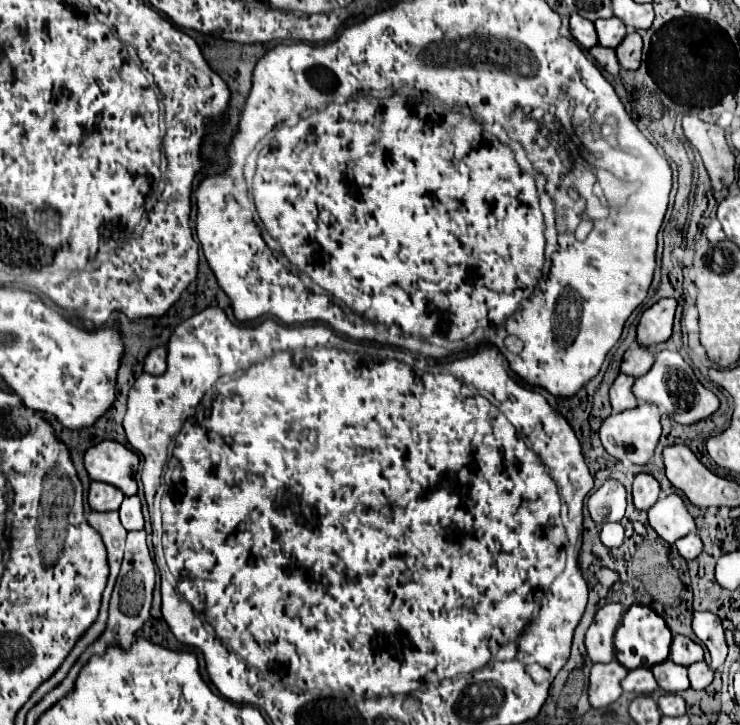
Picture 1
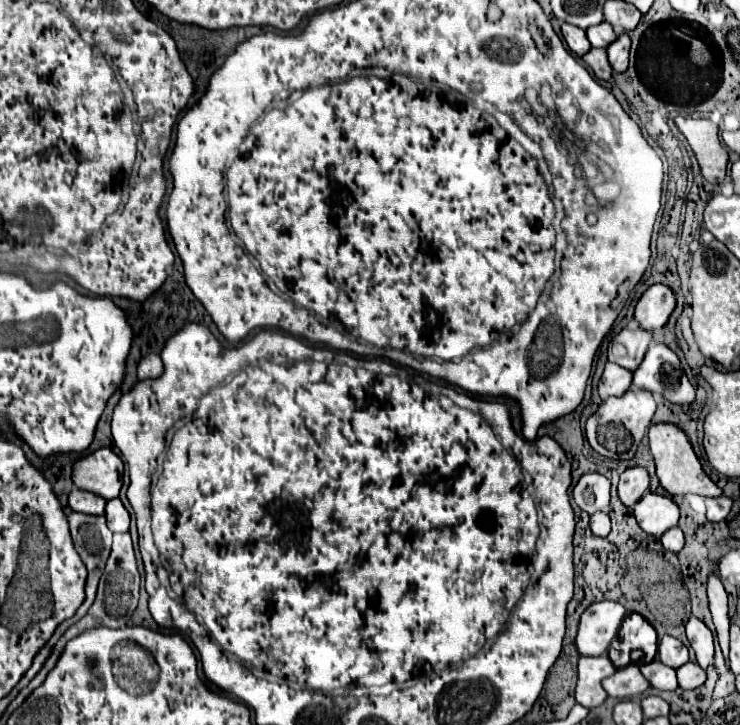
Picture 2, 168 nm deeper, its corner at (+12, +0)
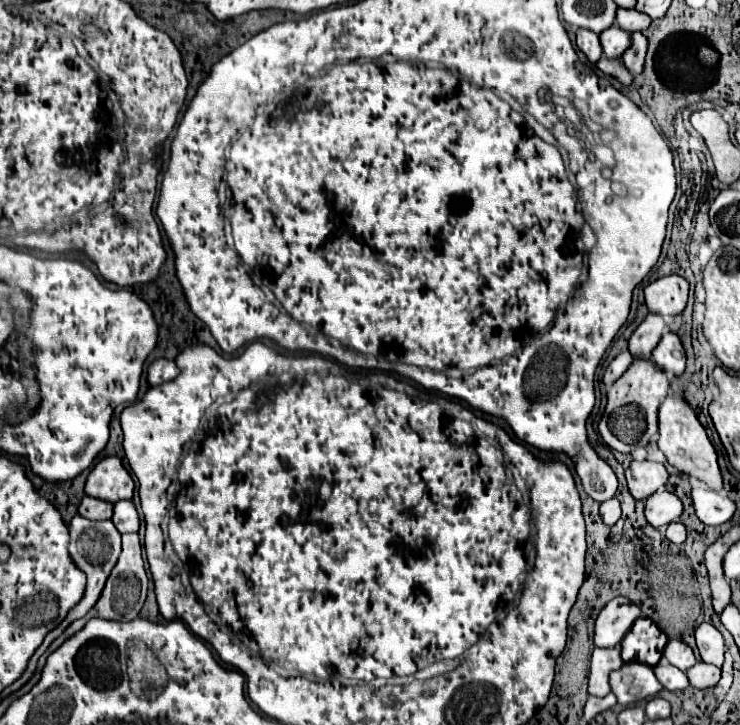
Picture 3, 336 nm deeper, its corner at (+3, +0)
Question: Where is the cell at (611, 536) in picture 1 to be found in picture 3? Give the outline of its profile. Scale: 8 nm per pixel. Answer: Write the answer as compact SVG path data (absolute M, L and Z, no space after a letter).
M611 499L611 501L601 503L599 513L601 513L603 523L605 523L605 525L609 525L609 527L613 527L613 525L619 521L619 517L621 517L621 507L619 507L619 501L617 501L617 499Z

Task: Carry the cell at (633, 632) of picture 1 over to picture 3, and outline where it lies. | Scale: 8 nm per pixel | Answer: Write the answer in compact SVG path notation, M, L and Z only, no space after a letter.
M637 619L621 641L621 657L625 663L639 661L653 667L659 663L665 643L665 633L651 619Z

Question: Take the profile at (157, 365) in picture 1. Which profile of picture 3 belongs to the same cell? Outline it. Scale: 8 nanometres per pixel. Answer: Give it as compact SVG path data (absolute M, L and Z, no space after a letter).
M155 359L155 361L149 365L147 373L149 373L147 379L149 379L151 385L161 385L161 383L165 383L165 381L175 379L177 373L179 373L179 369L177 369L177 365L175 365L173 361L169 361L169 359Z

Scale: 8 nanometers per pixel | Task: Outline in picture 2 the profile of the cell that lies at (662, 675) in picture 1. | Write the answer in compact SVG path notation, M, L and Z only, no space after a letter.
M658 659L640 665L640 671L650 681L650 685L656 687L656 689L660 689L660 691L674 691L678 687L678 683L676 683L676 671L672 667L666 667Z

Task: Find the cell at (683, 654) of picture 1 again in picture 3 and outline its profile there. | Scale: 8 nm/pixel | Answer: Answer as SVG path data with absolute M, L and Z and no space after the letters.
M669 641L663 655L669 659L671 665L679 667L681 671L687 671L687 669L691 669L695 665L693 649L683 641Z

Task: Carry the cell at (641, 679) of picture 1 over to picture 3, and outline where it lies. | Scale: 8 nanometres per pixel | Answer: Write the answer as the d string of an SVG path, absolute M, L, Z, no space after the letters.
M625 663L621 669L611 673L611 691L621 705L631 705L657 695L663 685L657 681L653 669L643 663Z

